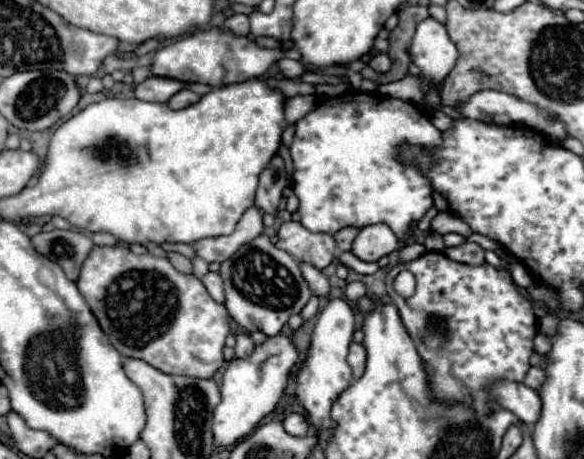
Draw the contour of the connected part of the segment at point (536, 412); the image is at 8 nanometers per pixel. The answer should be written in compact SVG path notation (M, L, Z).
M500 381L492 387L492 397L500 407L512 411L524 423L534 425L540 419L542 413L540 393L526 387L524 383Z

